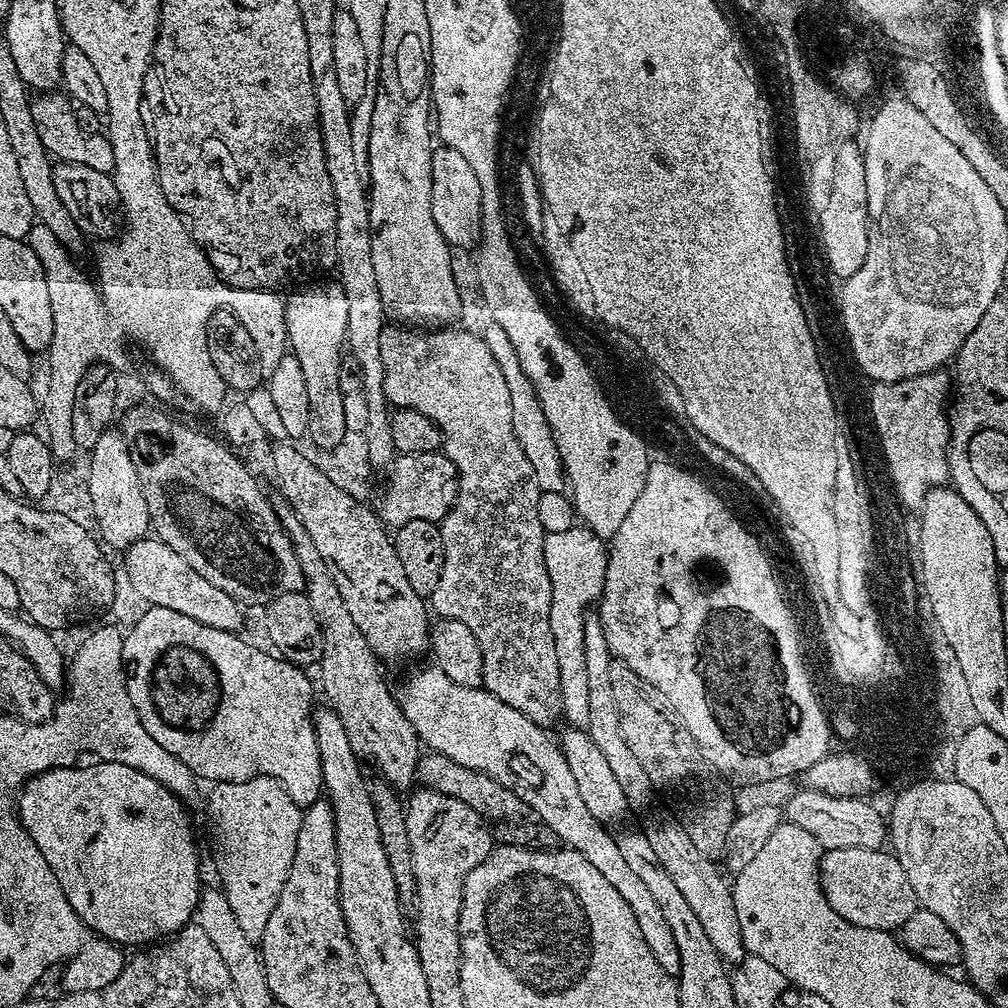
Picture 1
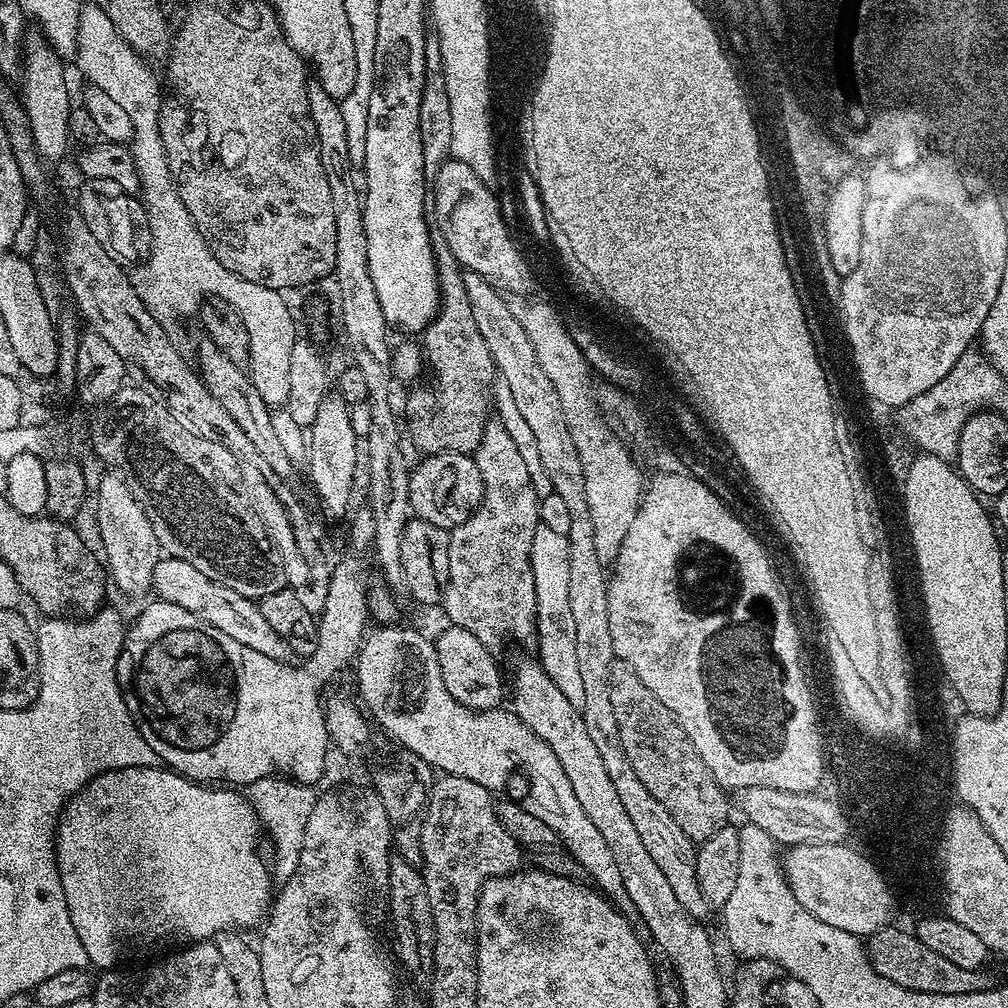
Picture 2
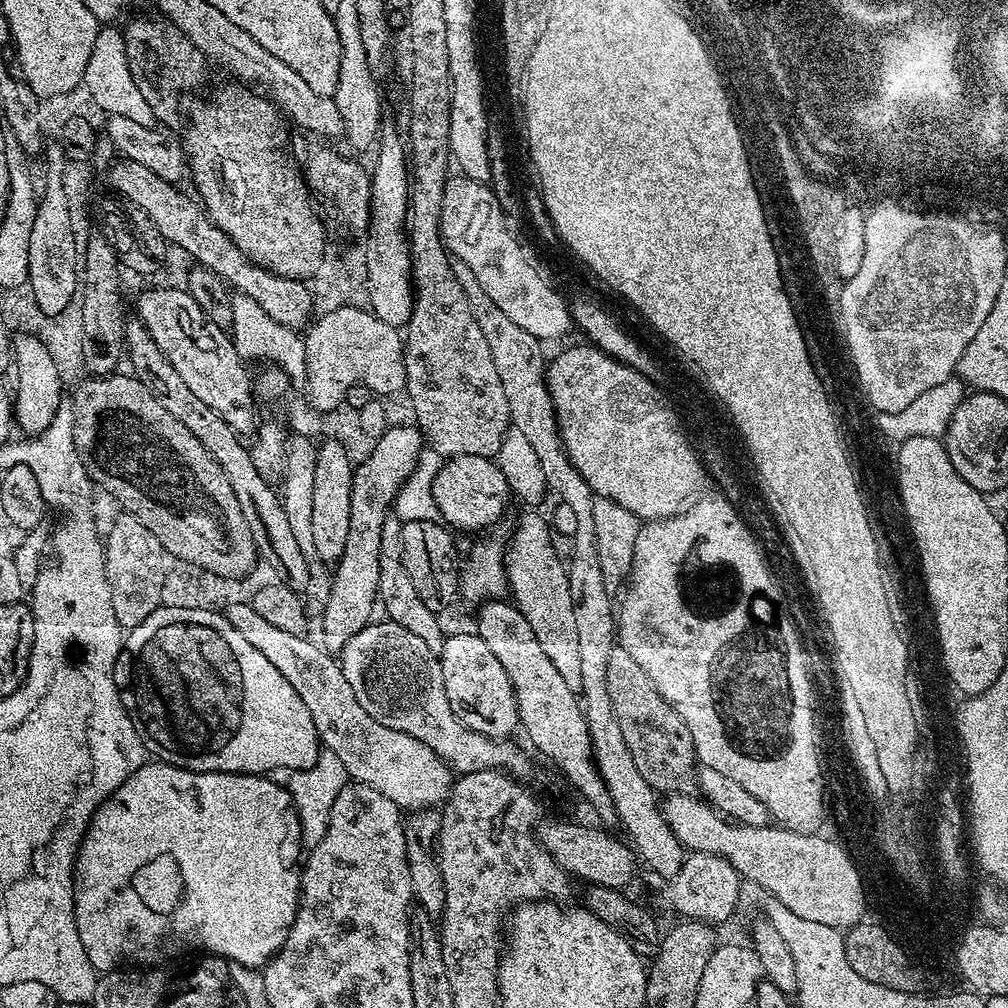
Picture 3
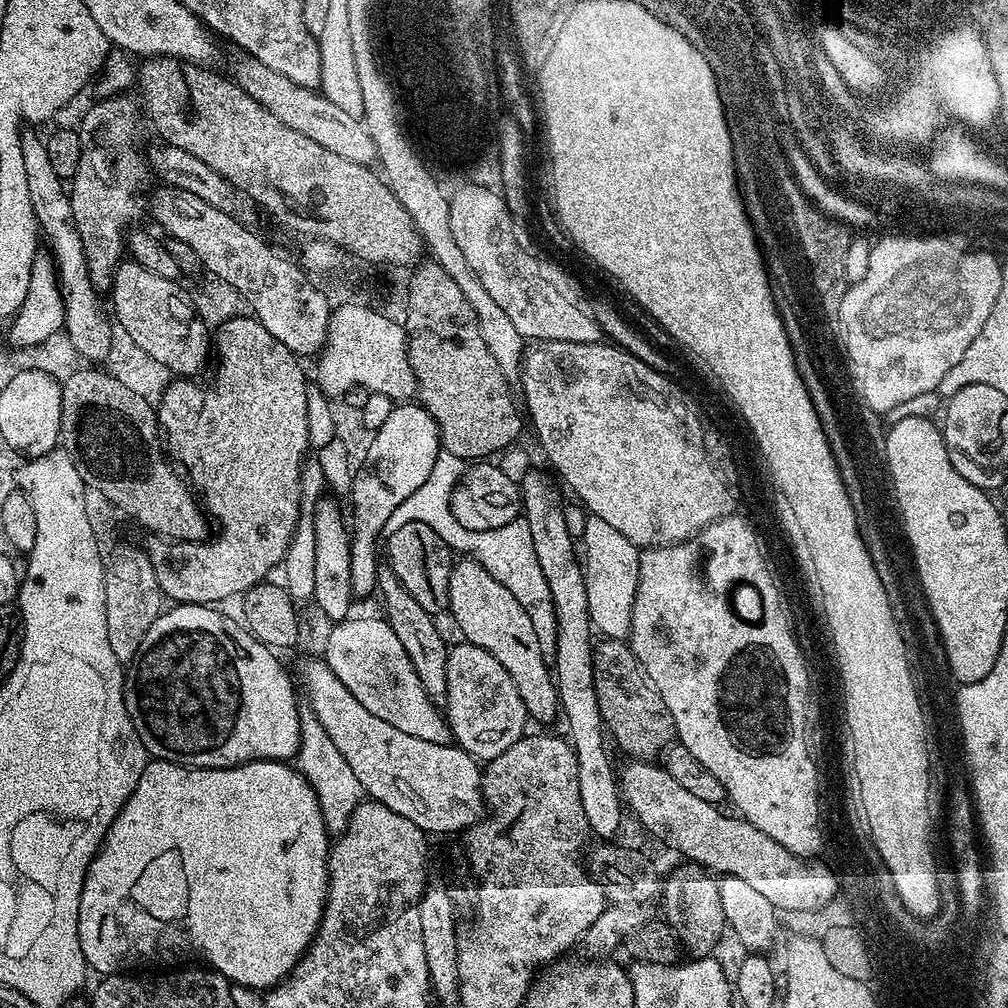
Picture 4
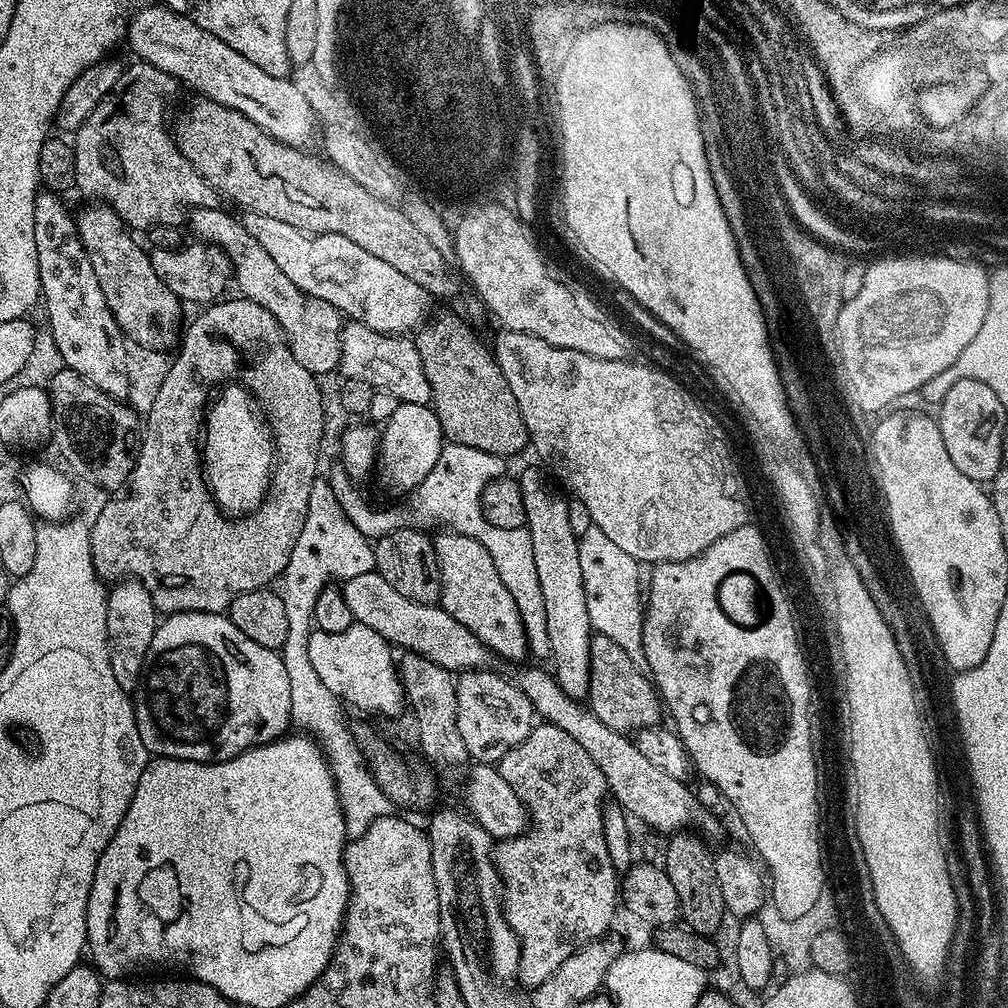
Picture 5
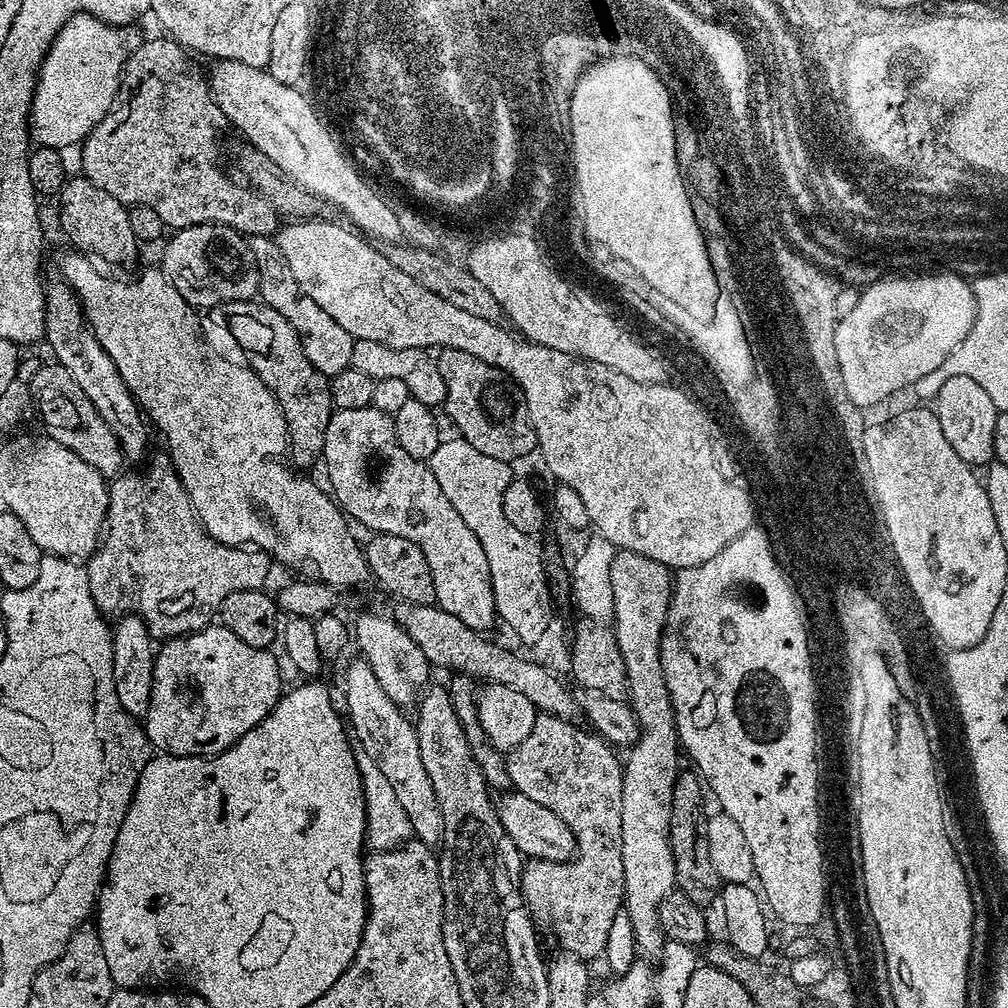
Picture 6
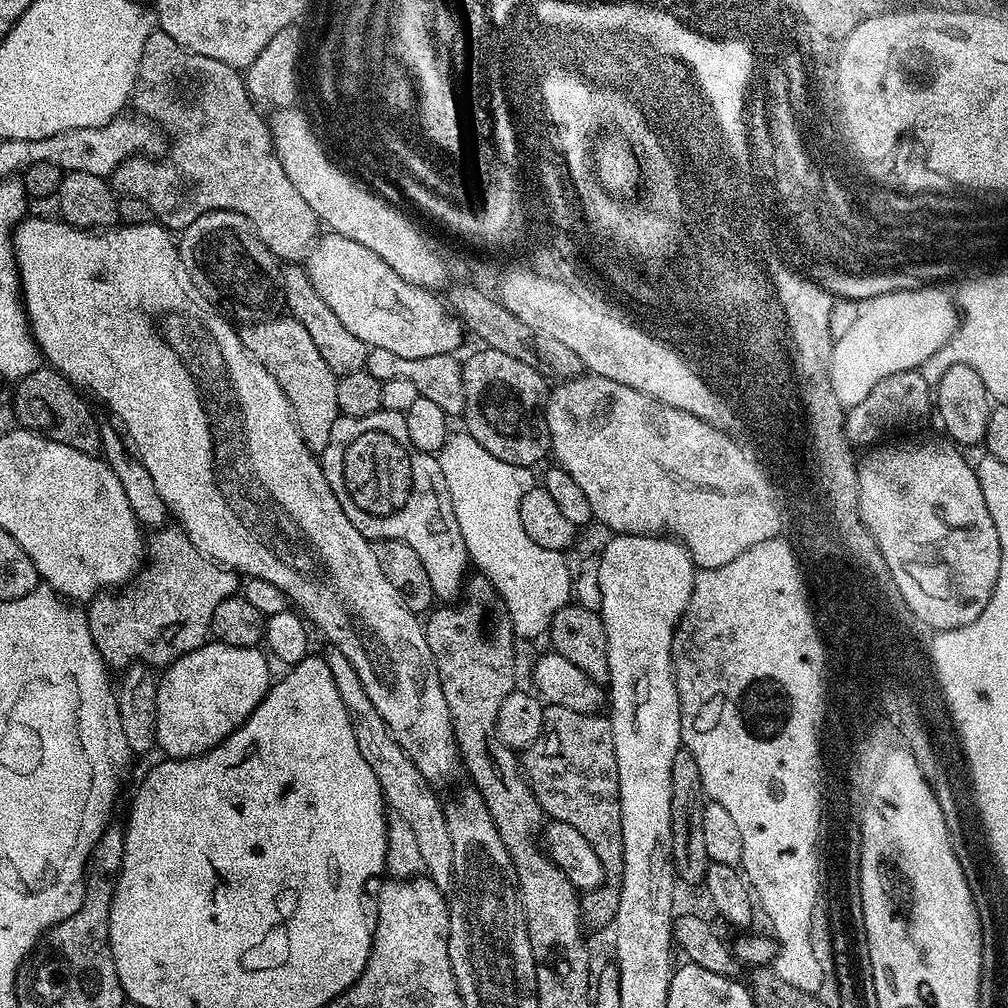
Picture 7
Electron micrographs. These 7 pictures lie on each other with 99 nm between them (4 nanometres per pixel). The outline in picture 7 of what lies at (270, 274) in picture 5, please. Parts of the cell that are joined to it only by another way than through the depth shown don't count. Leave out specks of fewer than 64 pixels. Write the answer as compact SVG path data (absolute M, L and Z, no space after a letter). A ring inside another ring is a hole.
M288 262L282 268L282 300L288 303L287 311L293 320L296 320L302 326L306 326L306 334L310 334L310 342L318 346L318 354L326 358L330 370L335 372L337 377L345 376L351 372L359 372L365 367L368 360L367 344L364 344L338 318L334 315L334 310L318 298L318 294L312 289L312 283L308 277L305 265L300 262Z

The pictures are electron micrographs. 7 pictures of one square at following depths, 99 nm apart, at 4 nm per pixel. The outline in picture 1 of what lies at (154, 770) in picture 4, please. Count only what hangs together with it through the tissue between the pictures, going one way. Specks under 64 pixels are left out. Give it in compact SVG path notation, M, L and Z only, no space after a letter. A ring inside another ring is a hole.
M100 760L93 763L86 765L85 768L71 766L48 769L25 781L18 793L18 819L30 834L30 838L34 838L38 850L42 850L42 858L46 858L46 866L54 870L54 878L58 878L58 886L62 886L62 894L66 894L66 902L70 902L74 914L78 914L78 918L86 925L89 933L121 946L129 946L128 944L148 946L153 942L163 941L179 932L195 917L196 905L200 902L202 887L200 856L196 853L196 840L192 837L192 820L184 809L185 801L162 783L155 781L150 774L143 773L142 770L131 769L130 766L124 766L119 762Z

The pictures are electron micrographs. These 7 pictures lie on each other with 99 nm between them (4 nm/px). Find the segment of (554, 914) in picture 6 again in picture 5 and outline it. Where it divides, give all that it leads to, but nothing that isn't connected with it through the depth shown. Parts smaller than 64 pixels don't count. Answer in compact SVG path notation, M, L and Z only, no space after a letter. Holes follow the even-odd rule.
M547 722L537 723L520 745L514 746L499 760L498 767L530 817L527 830L509 840L501 840L493 847L492 861L500 875L504 917L520 940L518 980L525 989L533 990L584 944L601 939L616 916L618 873L611 864L603 833L608 783L604 781L602 770L594 766L594 758L590 758L566 730Z

